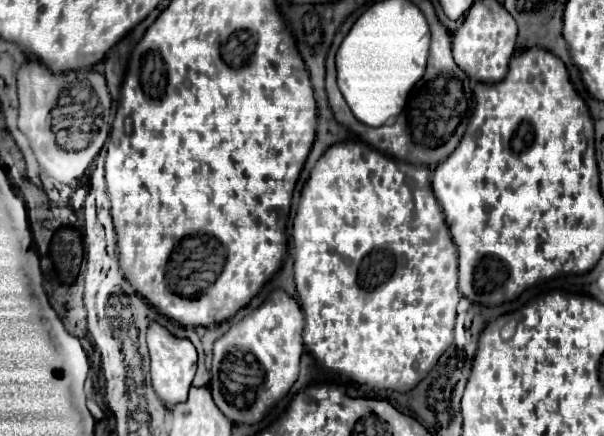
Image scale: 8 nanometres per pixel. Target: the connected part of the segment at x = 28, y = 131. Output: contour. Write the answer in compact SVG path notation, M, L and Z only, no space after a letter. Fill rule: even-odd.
M28 60L24 66L20 66L20 70L16 72L16 80L18 80L18 98L20 98L20 116L18 116L18 128L20 132L30 140L30 146L34 150L34 156L40 164L40 168L52 176L58 182L74 182L78 180L86 168L92 164L92 160L98 156L100 148L104 146L104 142L90 142L86 150L80 152L66 152L62 148L56 146L54 134L50 132L50 110L52 106L56 106L58 100L58 92L62 90L62 86L66 84L66 74L50 74L50 70L40 64L38 60Z

